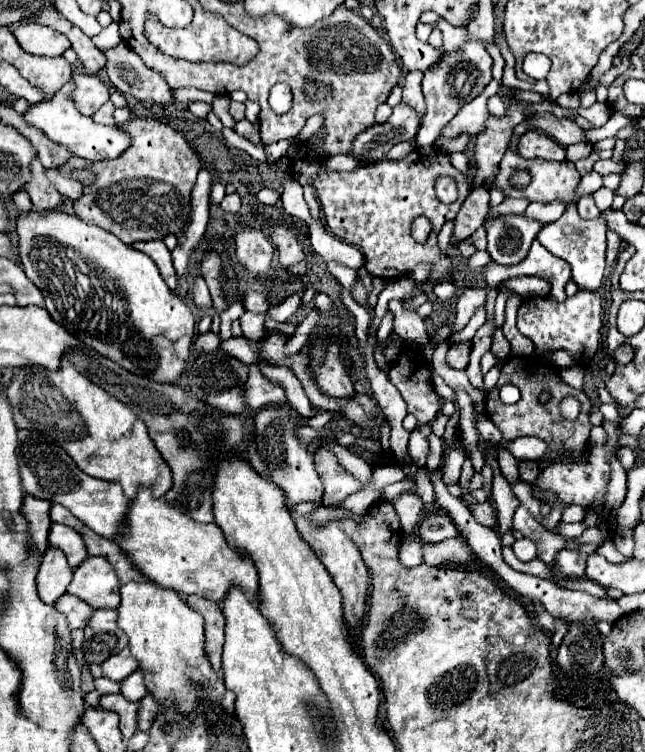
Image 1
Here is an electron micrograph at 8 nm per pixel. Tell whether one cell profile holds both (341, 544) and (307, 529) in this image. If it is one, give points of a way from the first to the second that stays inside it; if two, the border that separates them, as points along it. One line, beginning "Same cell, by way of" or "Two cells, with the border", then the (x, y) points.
Same cell, by way of (324, 540)

